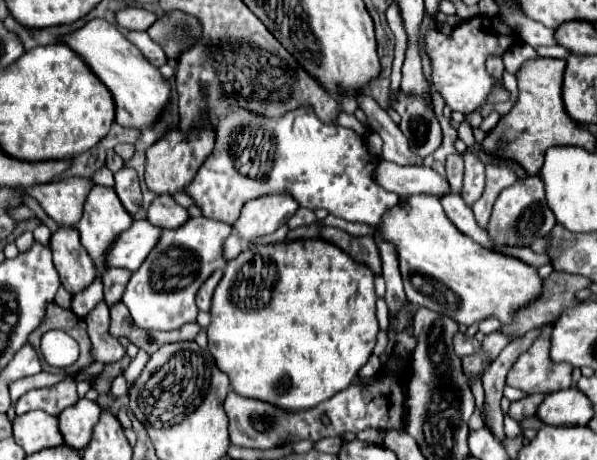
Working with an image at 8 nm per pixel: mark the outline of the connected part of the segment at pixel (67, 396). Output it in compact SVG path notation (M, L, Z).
M75 377L63 379L53 387L45 387L45 389L33 389L29 393L25 393L19 401L17 401L17 415L41 409L49 415L59 415L65 407L71 407L73 403L77 403L77 391L75 391Z

